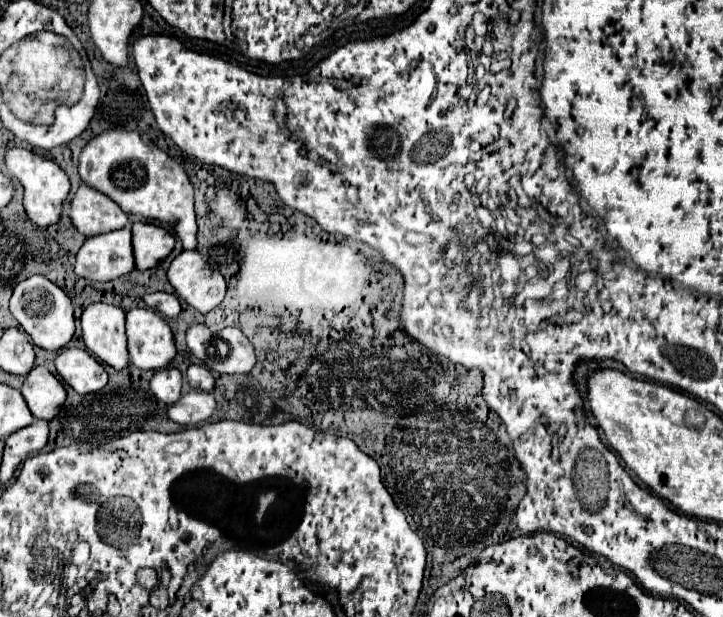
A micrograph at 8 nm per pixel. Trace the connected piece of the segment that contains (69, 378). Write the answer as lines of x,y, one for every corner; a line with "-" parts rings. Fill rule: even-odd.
68,348
56,356
56,370
78,394
102,390
108,382
106,370
86,350

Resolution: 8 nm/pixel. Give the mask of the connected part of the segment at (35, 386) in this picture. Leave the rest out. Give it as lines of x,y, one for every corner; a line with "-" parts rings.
36,366
24,378
22,396
28,402
28,408
34,418
52,420
54,416
58,416
66,400
66,390
62,382
52,376
44,366

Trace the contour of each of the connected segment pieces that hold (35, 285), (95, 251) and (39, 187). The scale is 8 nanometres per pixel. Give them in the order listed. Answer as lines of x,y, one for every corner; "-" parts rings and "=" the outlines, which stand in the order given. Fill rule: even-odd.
30,276
16,284
10,298
10,312
22,326
22,330
32,338
32,342
44,350
60,350
74,336
74,310
72,302
64,290
60,290
46,276
=
130,228
88,238
76,254
74,270
90,282
110,282
130,274
134,270
=
12,148
6,154
6,166
8,166
8,172
14,178
18,178
24,186
24,208
26,208
28,218
34,224
38,224
40,228
48,228
52,224
58,224
60,214
62,214
62,206
64,206
68,192
70,192
70,180
66,176
66,172
56,162
42,158
42,156
30,152
30,150
24,150
24,148

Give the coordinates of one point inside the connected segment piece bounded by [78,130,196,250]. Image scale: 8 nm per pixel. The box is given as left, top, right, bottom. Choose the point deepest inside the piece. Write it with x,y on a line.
128,167

